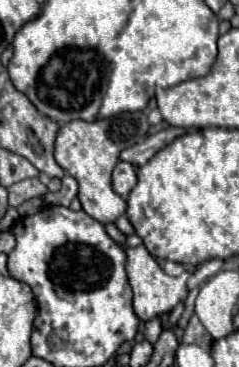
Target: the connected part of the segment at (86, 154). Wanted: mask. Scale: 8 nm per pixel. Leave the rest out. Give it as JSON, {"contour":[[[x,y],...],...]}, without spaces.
{"contour":[[[144,112],[120,114],[114,118],[102,118],[94,122],[72,120],[64,124],[56,138],[56,162],[78,180],[78,198],[88,216],[102,224],[114,224],[118,216],[126,212],[126,202],[112,188],[112,170],[120,160],[120,152],[146,138],[148,120]]]}

